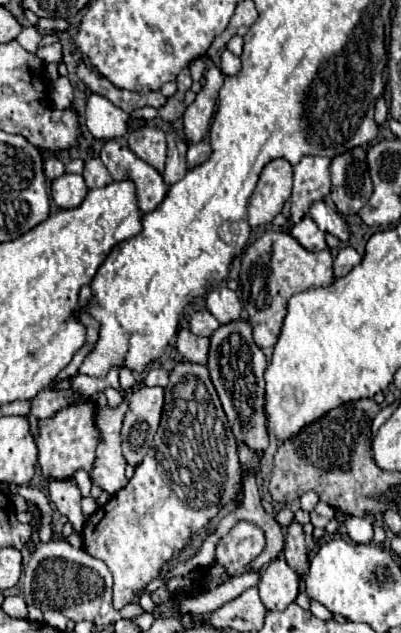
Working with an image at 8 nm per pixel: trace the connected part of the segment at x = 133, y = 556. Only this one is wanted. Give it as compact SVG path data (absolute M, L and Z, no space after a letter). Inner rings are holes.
M178 362L170 372L170 382L164 388L164 408L160 418L160 428L154 436L150 452L136 466L134 476L128 484L110 498L88 518L82 530L82 538L86 532L84 550L100 558L114 576L114 608L120 610L128 602L138 602L144 588L160 576L160 570L166 562L178 558L178 554L190 544L192 536L202 530L218 512L224 508L236 494L240 486L238 472L238 452L236 440L224 416L220 398L216 394L214 384L210 382L208 368L204 364L194 362Z

